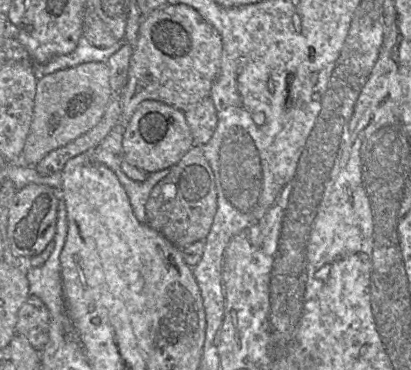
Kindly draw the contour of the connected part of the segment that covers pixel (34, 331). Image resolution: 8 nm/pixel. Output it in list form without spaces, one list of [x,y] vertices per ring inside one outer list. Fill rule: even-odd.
[[[29,295],[18,312],[16,334],[24,337],[39,353],[42,352],[49,340],[50,315],[44,302],[35,295]]]

